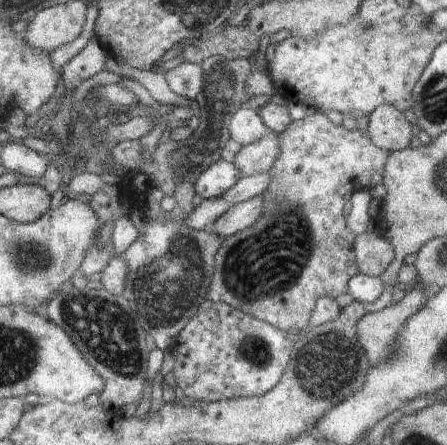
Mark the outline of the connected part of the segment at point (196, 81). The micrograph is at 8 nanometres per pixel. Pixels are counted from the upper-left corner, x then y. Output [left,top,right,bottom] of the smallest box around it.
[164,62,203,100]

